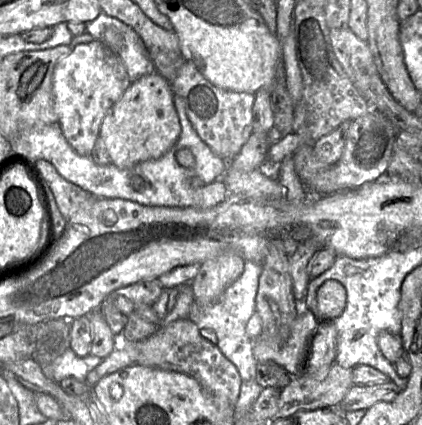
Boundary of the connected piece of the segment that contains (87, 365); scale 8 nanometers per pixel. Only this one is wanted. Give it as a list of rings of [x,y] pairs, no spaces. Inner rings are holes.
[[[70,348],[56,358],[51,364],[52,381],[60,383],[64,378],[73,377],[80,382],[86,382],[87,375],[103,359],[97,356],[77,356]]]

